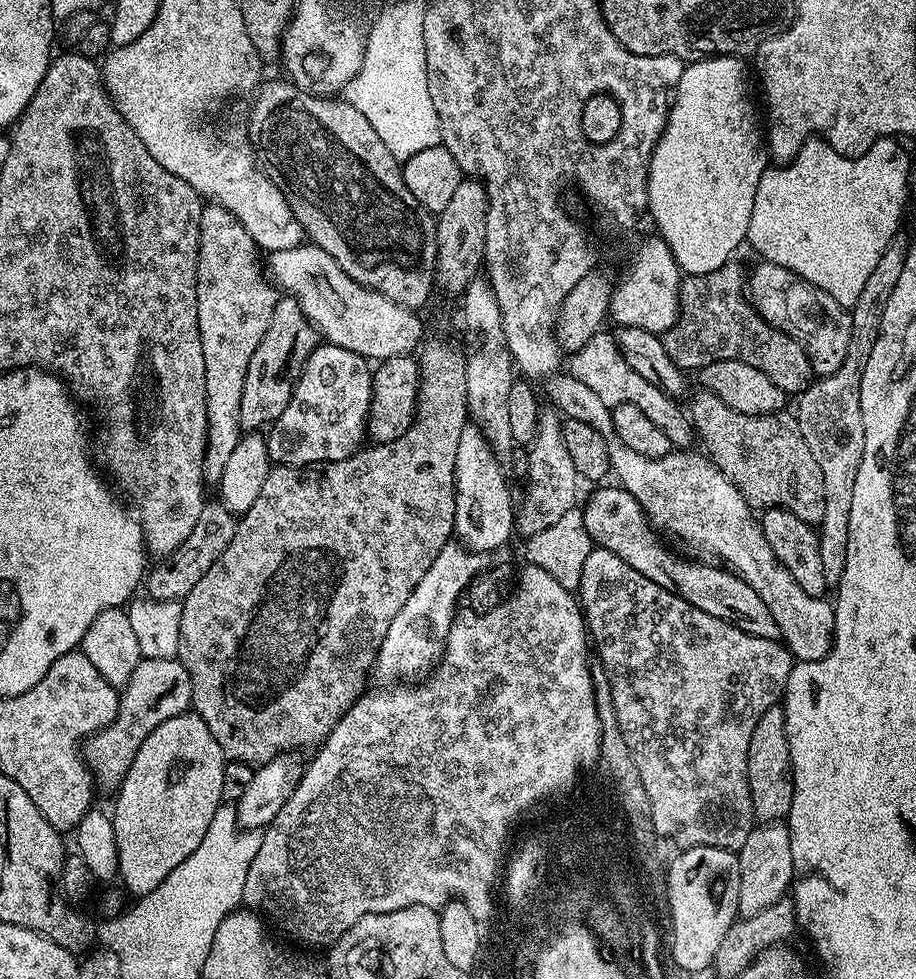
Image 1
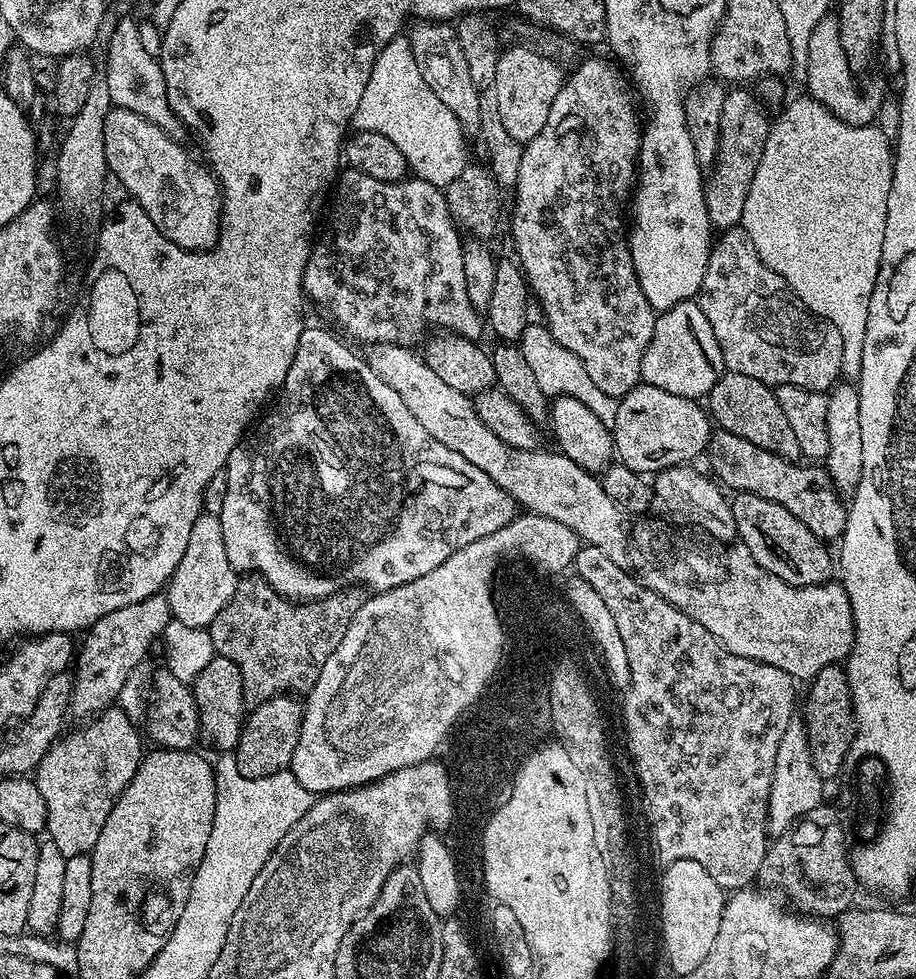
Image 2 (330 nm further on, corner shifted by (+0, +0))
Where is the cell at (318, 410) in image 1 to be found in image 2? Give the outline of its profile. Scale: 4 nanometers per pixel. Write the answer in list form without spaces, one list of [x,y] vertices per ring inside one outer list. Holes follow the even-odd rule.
[[[305,327],[298,338],[294,362],[284,379],[285,384],[290,387],[292,404],[286,414],[288,418],[282,424],[282,430],[272,438],[274,448],[278,450],[280,468],[270,478],[272,484],[278,484],[278,488],[274,488],[274,512],[228,512],[226,508],[226,512],[219,514],[222,538],[226,542],[226,556],[230,558],[230,566],[240,574],[261,572],[264,575],[263,583],[267,587],[293,602],[311,602],[333,595],[337,591],[335,576],[340,576],[343,572],[348,572],[349,578],[357,580],[360,584],[369,584],[373,593],[389,592],[391,588],[414,582],[414,578],[422,578],[422,574],[430,574],[430,570],[438,570],[438,566],[442,566],[442,562],[446,562],[450,554],[467,549],[470,542],[486,538],[486,534],[494,534],[494,530],[502,530],[502,526],[506,526],[518,515],[517,501],[502,486],[494,482],[489,474],[471,465],[461,454],[447,449],[437,438],[431,437],[426,432],[426,427],[410,414],[397,390],[392,390],[375,373],[363,355],[351,352],[343,344],[345,341],[335,331],[332,332],[327,332],[324,328]]]

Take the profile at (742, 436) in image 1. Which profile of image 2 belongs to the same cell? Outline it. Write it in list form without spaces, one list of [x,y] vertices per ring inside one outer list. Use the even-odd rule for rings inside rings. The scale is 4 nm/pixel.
[[[725,371],[724,375],[719,376],[714,386],[708,391],[706,408],[711,419],[723,431],[734,434],[738,438],[746,438],[746,442],[762,450],[770,450],[786,460],[796,462],[801,459],[802,453],[798,446],[798,438],[794,438],[794,430],[790,426],[790,421],[786,419],[786,414],[782,414],[782,406],[778,406],[775,391],[758,378]]]

